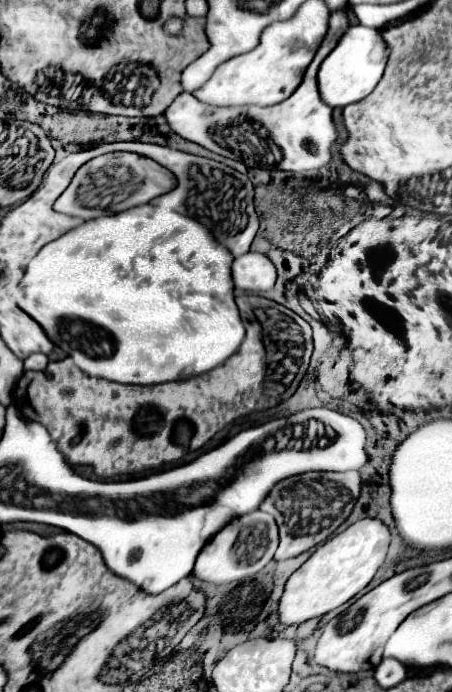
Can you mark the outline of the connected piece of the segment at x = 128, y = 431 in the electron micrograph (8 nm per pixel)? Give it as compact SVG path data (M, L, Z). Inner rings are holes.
M241 295L237 297L237 305L247 335L239 351L209 373L161 385L119 385L105 379L89 377L87 373L75 369L71 357L65 357L61 361L51 361L43 371L25 371L15 385L13 399L21 413L27 413L27 417L35 419L49 431L51 439L71 465L93 465L97 475L103 479L127 473L143 473L147 469L161 467L163 463L175 463L183 457L185 451L201 449L227 423L255 409L257 395L259 391L263 391L267 359L261 325L253 313L253 297Z

